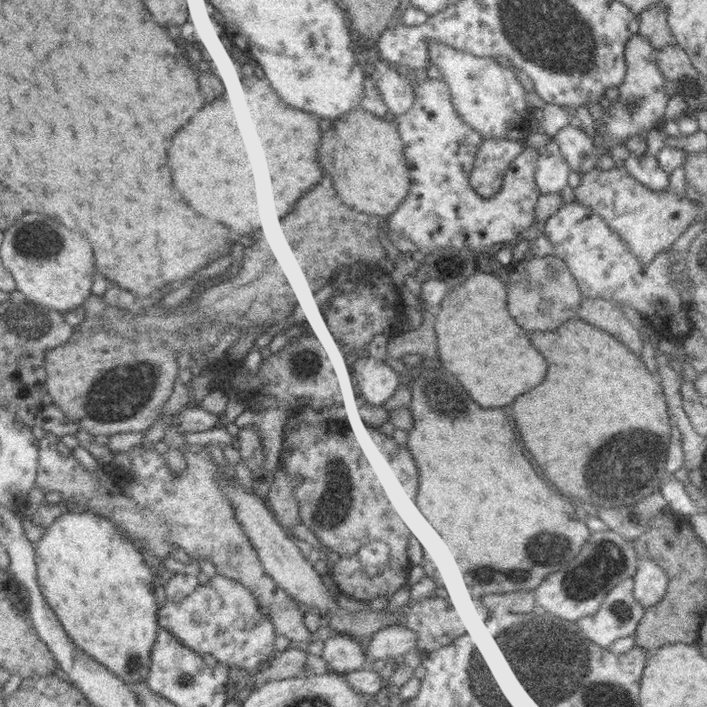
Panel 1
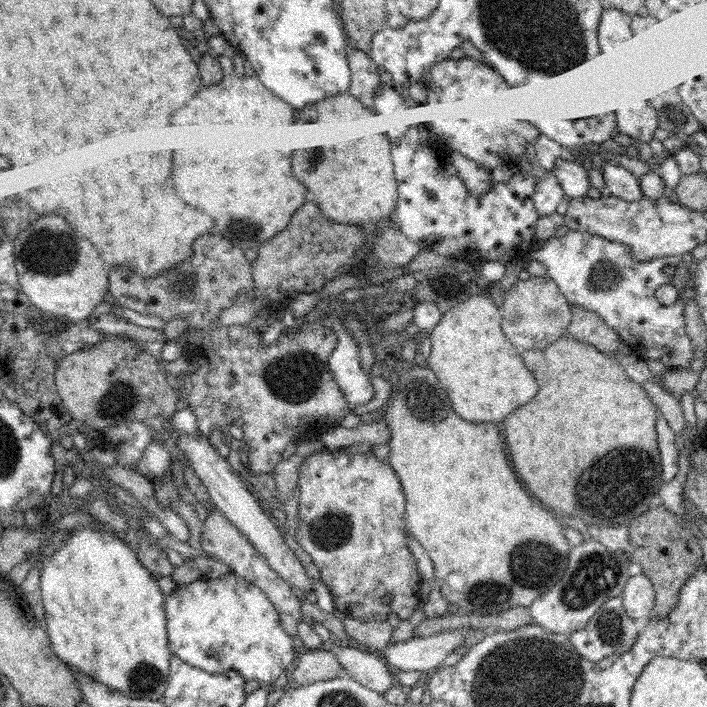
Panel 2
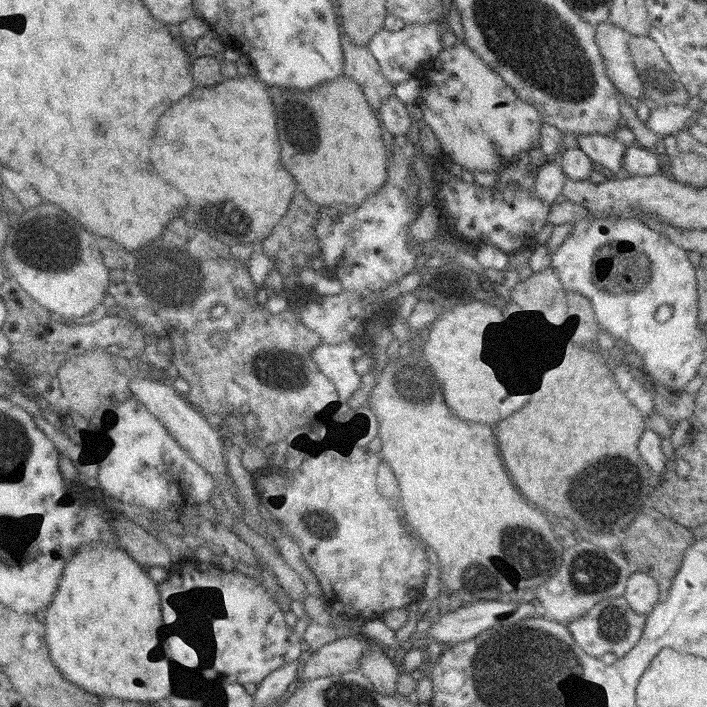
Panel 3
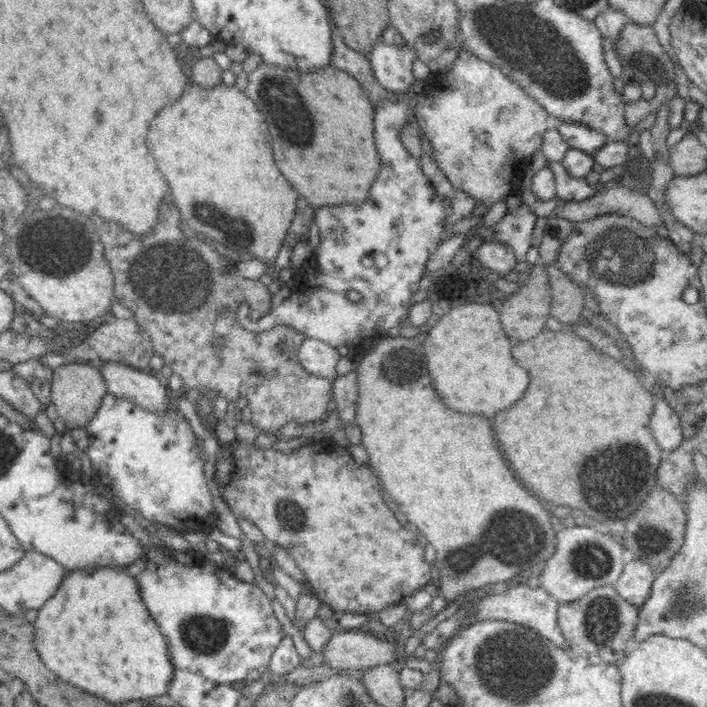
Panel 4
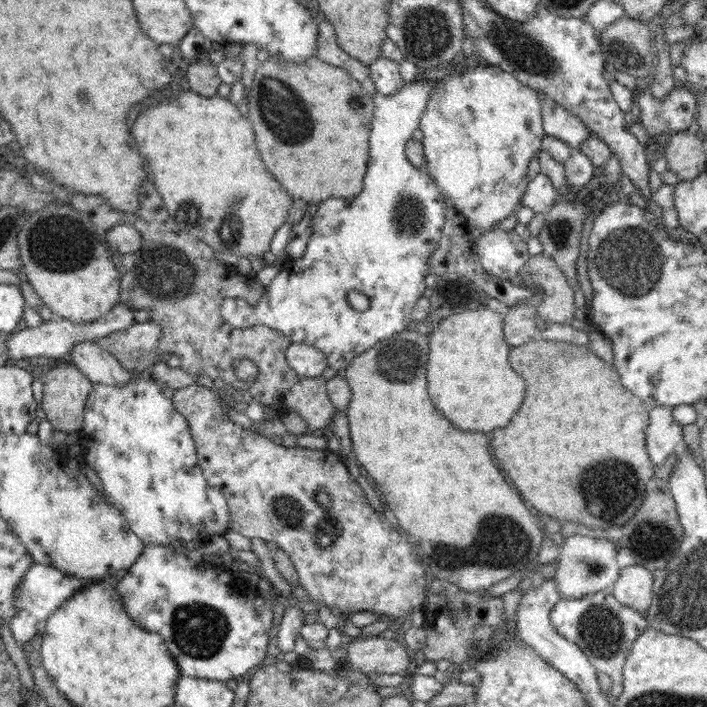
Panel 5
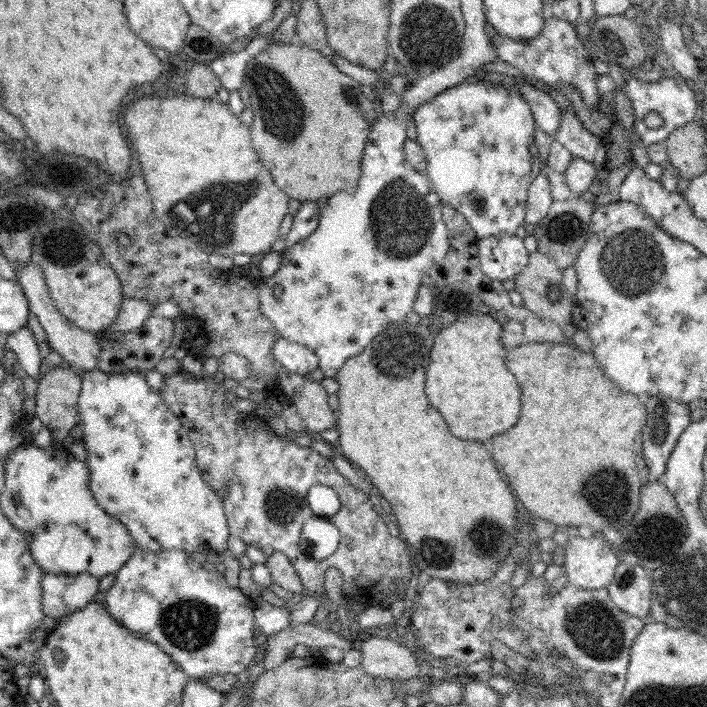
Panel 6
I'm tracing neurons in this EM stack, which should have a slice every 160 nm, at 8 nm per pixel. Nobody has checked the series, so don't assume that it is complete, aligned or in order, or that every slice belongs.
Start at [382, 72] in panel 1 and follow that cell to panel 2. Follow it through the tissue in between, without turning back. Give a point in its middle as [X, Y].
[389, 106]

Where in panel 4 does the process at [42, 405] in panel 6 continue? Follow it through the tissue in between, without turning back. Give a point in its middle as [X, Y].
[77, 389]

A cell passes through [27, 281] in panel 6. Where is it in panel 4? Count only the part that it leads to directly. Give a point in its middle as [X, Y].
[145, 388]

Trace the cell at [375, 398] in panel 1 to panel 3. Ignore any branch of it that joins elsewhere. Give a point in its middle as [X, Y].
[335, 362]

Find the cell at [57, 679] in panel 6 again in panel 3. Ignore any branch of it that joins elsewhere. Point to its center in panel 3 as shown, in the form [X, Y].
[107, 631]

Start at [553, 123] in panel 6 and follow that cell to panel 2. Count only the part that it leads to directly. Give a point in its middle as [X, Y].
[624, 184]

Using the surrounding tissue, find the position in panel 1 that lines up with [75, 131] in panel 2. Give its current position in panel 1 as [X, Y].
[68, 143]

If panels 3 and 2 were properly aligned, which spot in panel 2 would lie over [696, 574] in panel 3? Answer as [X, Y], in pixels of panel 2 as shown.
[694, 576]

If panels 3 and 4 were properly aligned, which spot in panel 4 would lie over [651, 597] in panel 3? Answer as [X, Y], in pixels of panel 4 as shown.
[644, 586]

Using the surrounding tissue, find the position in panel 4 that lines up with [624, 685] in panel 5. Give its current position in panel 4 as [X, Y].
[622, 680]

